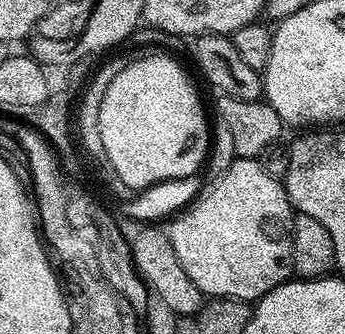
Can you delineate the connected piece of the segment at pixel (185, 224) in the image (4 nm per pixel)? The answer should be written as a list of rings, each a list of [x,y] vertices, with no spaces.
[[[233,157],[231,161],[232,163],[221,172],[220,179],[218,179],[209,190],[207,190],[207,188],[201,189],[193,201],[189,202],[185,209],[180,210],[180,212],[167,223],[166,229],[170,244],[174,244],[174,256],[178,256],[178,264],[182,264],[182,268],[186,268],[186,276],[190,276],[190,280],[194,280],[194,284],[198,284],[198,288],[205,296],[211,296],[213,299],[239,298],[252,304],[293,277],[292,224],[294,221],[294,207],[292,203],[288,201],[288,191],[285,190],[283,181],[281,181],[277,175],[275,178],[275,176],[263,166],[263,161],[255,158],[237,157]]]

